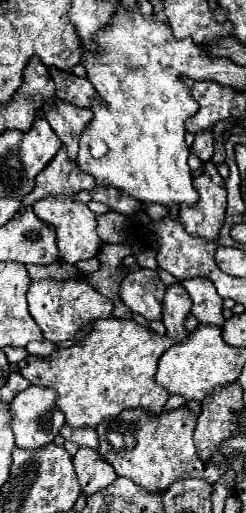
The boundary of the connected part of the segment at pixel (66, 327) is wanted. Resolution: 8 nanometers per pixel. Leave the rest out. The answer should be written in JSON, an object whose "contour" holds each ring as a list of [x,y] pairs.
{"contour":[[[39,279],[31,281],[27,291],[27,303],[29,313],[35,319],[35,323],[41,327],[43,337],[51,343],[61,343],[67,339],[73,339],[73,335],[93,319],[107,319],[113,313],[113,301],[101,295],[91,287],[85,279]]]}

